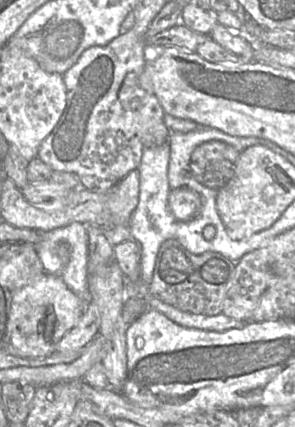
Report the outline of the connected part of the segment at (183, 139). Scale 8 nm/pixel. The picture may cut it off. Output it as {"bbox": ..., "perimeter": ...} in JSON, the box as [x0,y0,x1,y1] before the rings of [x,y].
{"bbox":[168,127,240,190],"perimeter":[[[200,127],[187,133],[172,132],[170,134],[168,181],[171,190],[184,187],[188,172],[191,172],[190,158],[192,152],[204,141],[209,141],[211,137],[223,137],[223,139],[233,142],[240,140],[238,136],[232,136],[210,127]]]}

